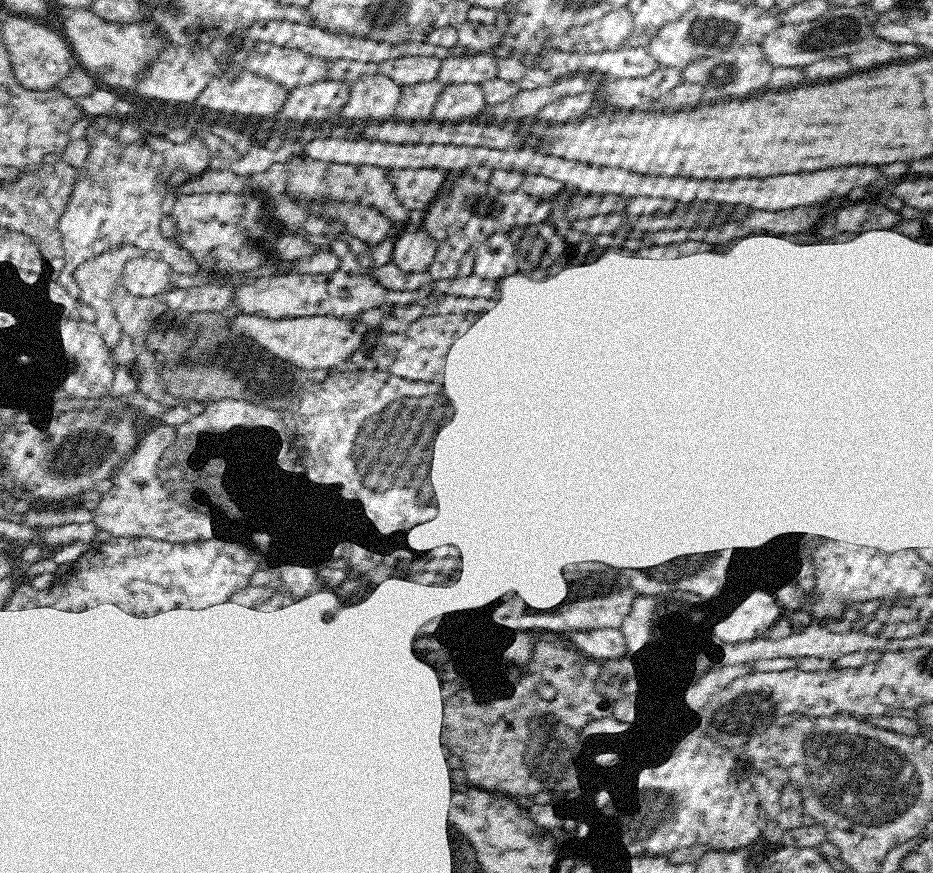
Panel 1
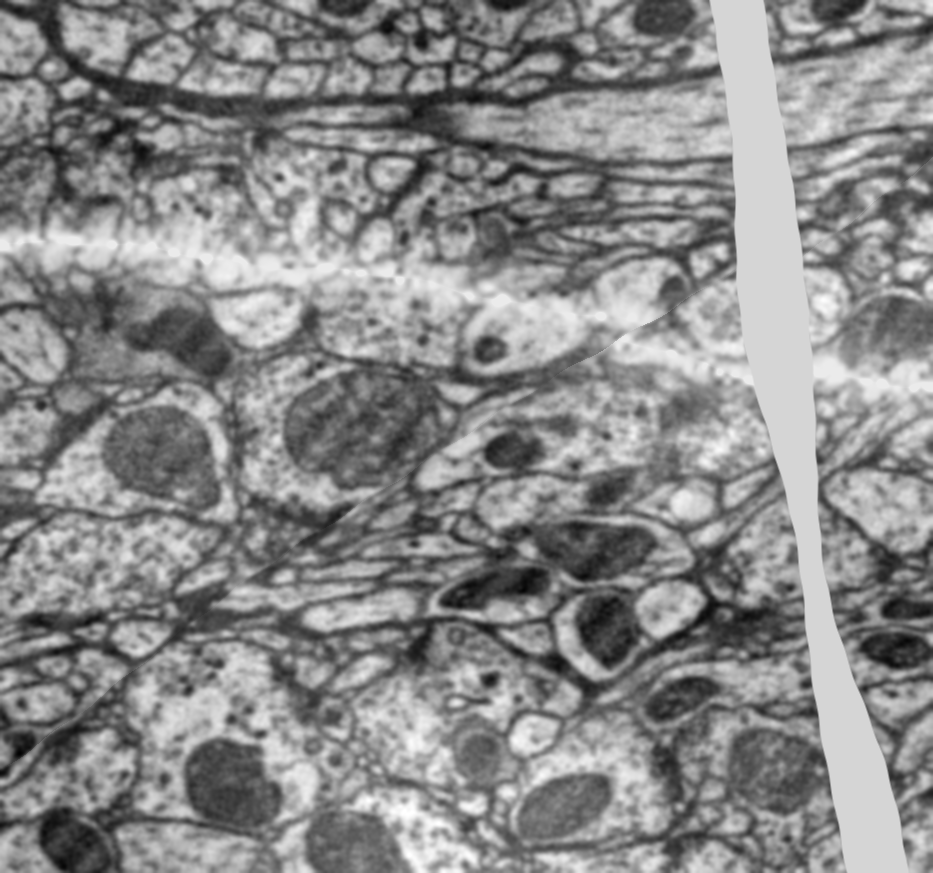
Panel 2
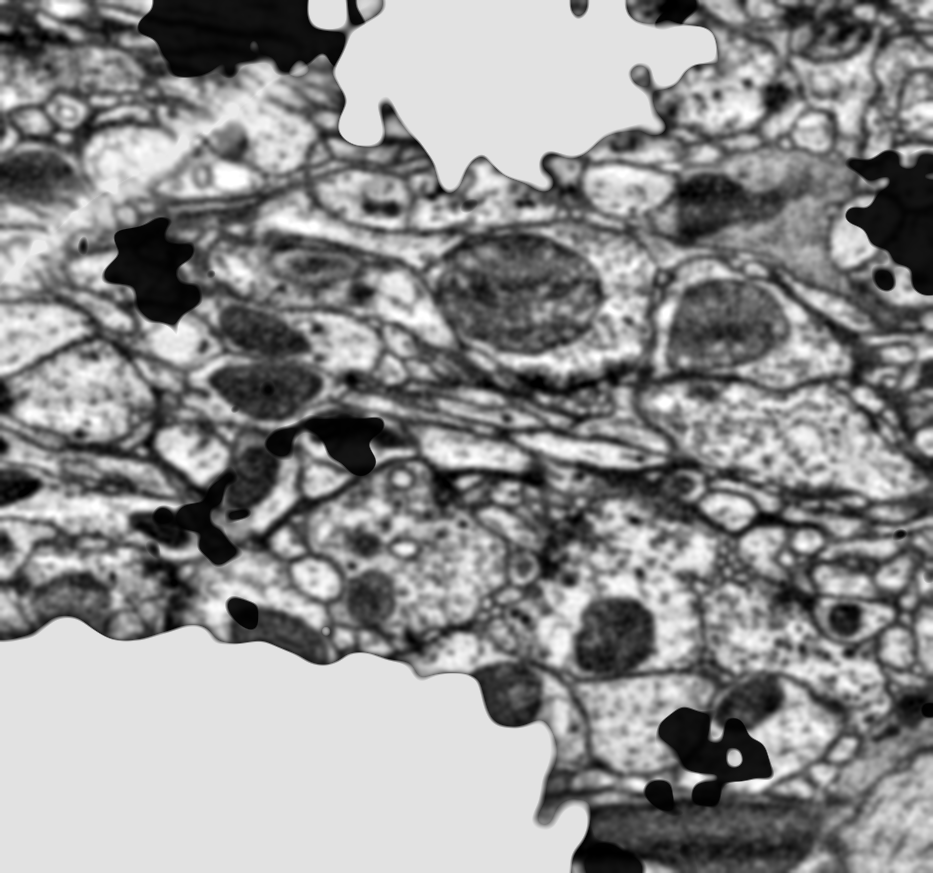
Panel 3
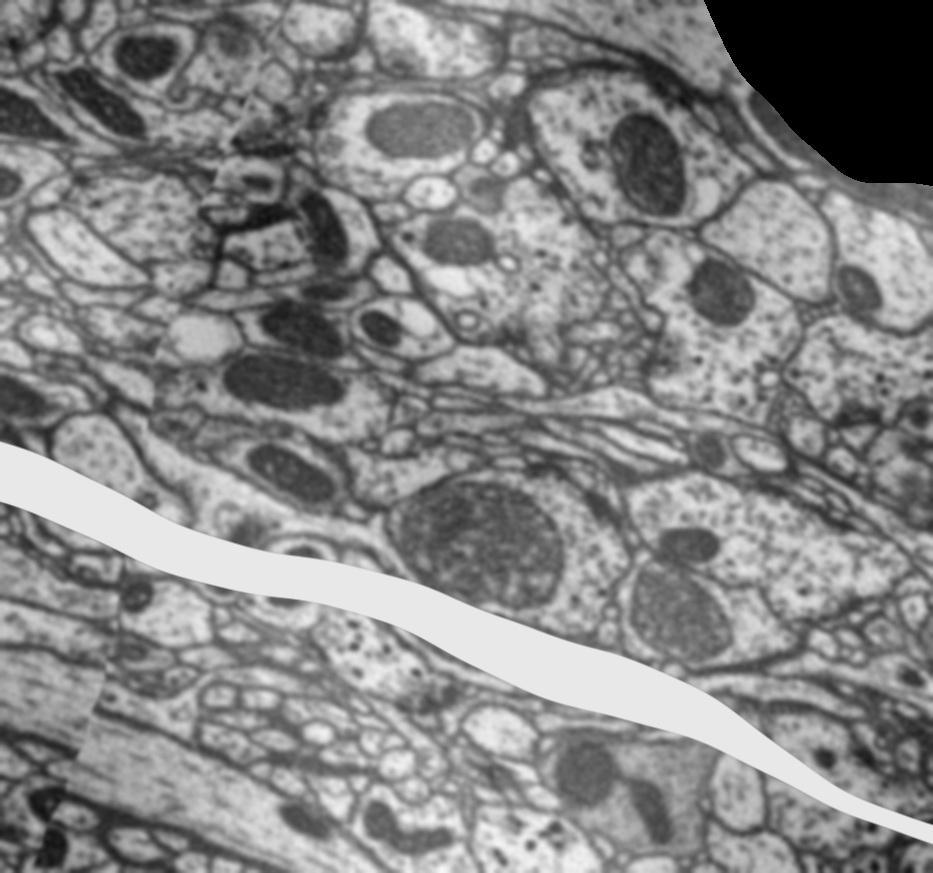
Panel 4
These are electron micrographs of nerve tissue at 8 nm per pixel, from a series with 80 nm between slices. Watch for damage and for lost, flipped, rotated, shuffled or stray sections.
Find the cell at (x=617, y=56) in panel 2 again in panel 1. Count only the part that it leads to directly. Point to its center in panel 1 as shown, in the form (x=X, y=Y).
(x=635, y=94)

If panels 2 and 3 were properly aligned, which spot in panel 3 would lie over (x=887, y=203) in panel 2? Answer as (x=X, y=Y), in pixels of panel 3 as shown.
(x=44, y=54)

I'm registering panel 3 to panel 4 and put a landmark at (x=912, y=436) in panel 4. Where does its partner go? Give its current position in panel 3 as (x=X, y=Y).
(x=848, y=599)

